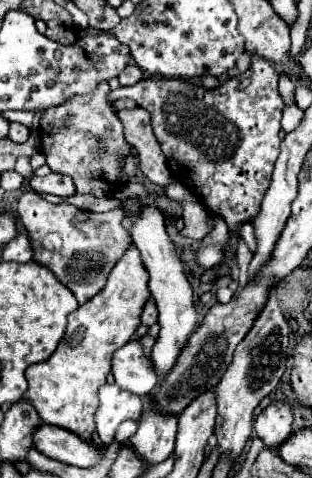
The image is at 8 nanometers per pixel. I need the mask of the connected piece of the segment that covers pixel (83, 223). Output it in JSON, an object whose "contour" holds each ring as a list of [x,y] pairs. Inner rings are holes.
{"contour":[[[26,191],[18,201],[18,219],[32,241],[34,261],[46,265],[74,293],[80,305],[104,287],[112,265],[128,249],[132,239],[120,225],[124,217],[126,211],[122,207],[108,213],[96,213],[74,205],[48,203],[34,191]]]}

